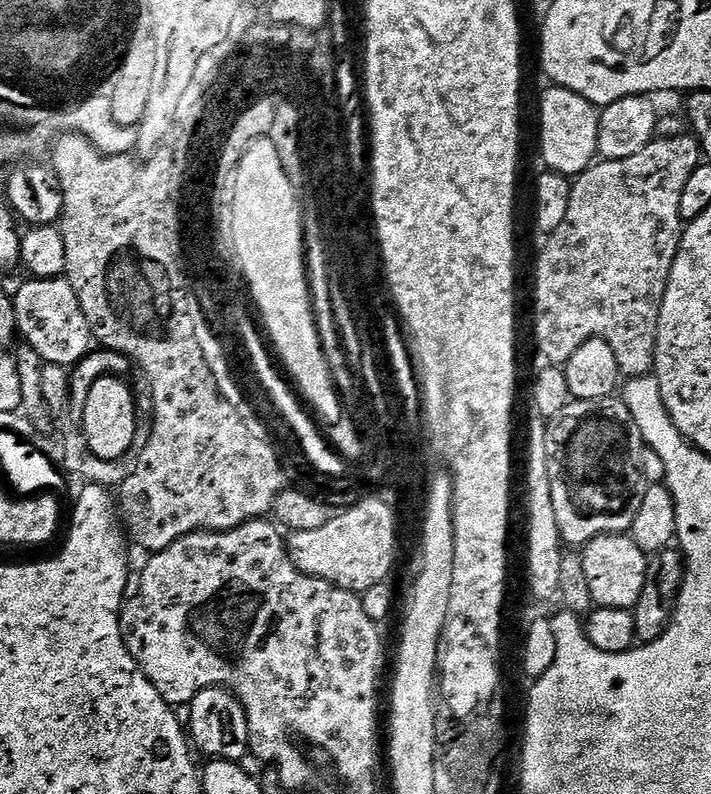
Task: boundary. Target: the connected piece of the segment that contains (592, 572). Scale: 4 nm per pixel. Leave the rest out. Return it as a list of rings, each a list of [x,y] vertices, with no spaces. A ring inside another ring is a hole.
[[[603,535],[595,537],[583,545],[584,556],[579,562],[584,567],[586,586],[590,588],[593,605],[602,608],[636,607],[638,594],[642,594],[642,586],[646,586],[646,570],[648,556],[632,541],[631,535]]]

